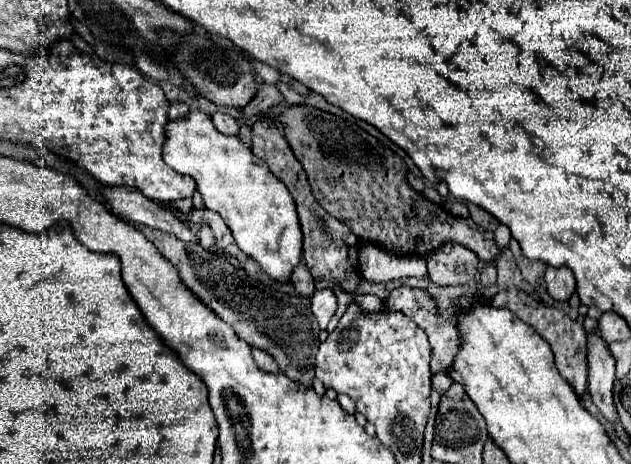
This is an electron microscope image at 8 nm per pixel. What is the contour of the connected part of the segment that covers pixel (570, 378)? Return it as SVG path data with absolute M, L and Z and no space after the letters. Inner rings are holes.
M506 288L506 290L498 292L490 300L490 304L496 306L496 308L508 308L520 320L524 320L528 326L536 328L536 332L544 340L548 340L548 344L552 346L552 352L554 352L554 358L556 358L556 368L560 370L562 378L568 384L574 386L574 390L578 392L578 396L582 396L582 392L586 390L586 374L588 374L588 362L586 362L586 332L584 332L582 324L570 320L570 316L566 316L558 308L544 306L542 302L538 302L536 298L532 298L530 294L526 294L524 290L518 290L518 288Z

